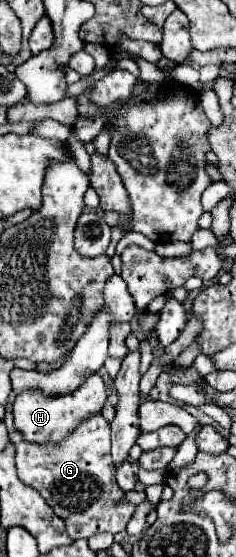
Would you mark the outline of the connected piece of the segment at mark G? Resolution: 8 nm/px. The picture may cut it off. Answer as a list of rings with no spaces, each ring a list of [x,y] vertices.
[[[90,414],[62,444],[16,444],[18,478],[40,492],[46,504],[66,524],[72,540],[98,532],[124,532],[136,506],[124,502],[126,492],[116,484],[114,462],[110,458],[110,424],[102,414]]]

